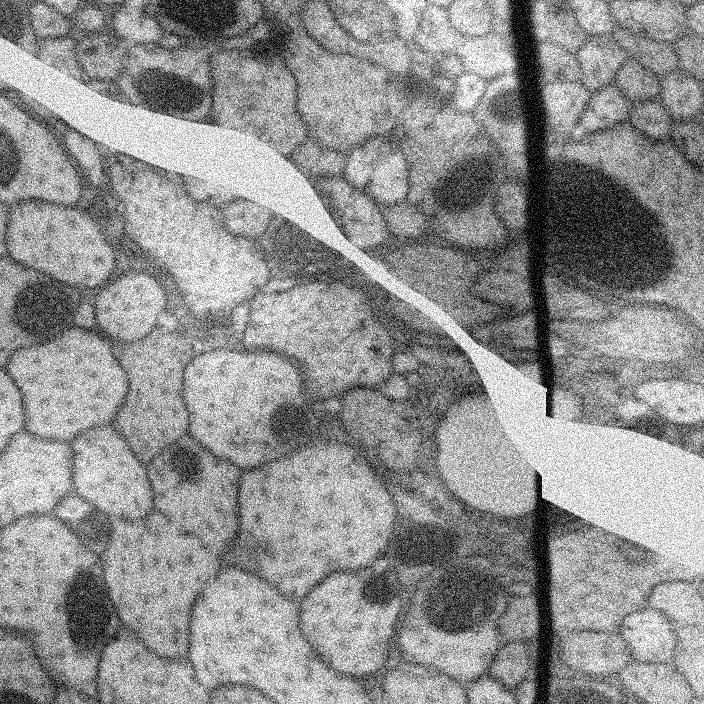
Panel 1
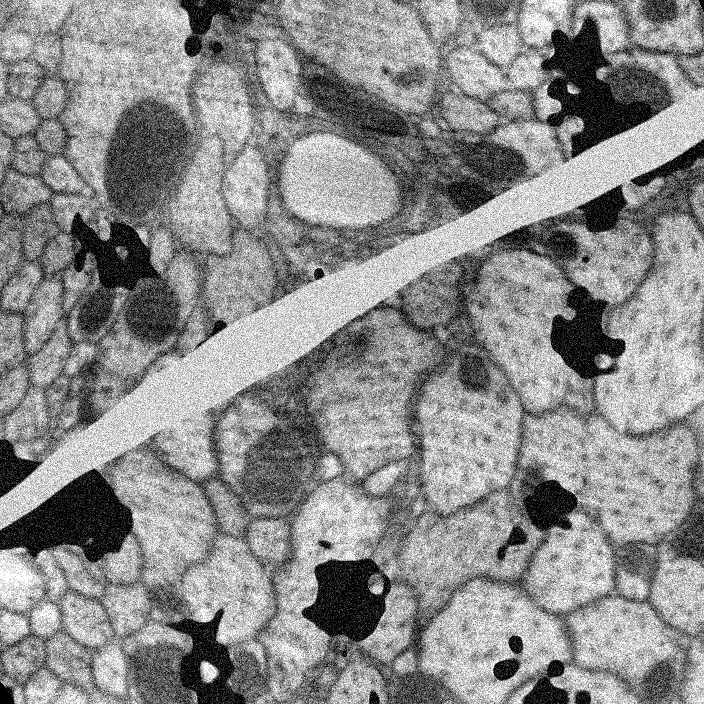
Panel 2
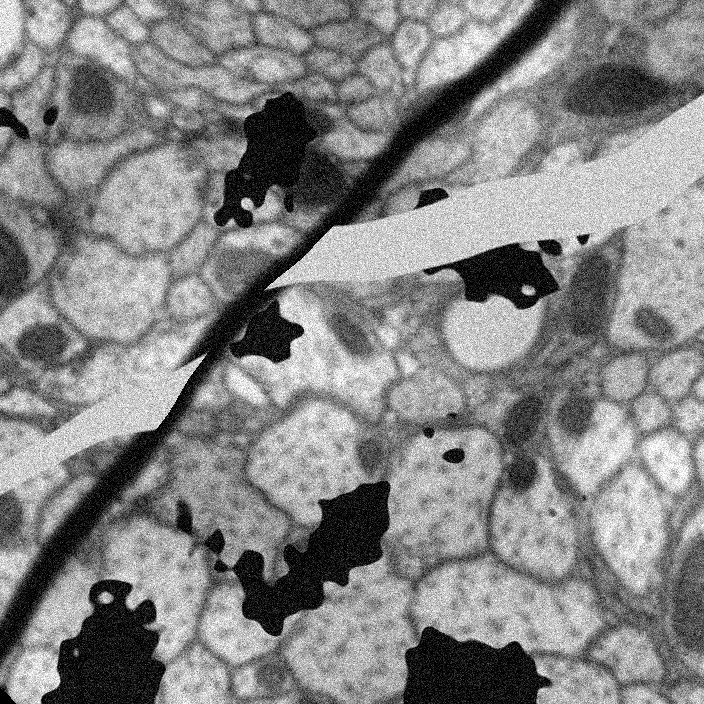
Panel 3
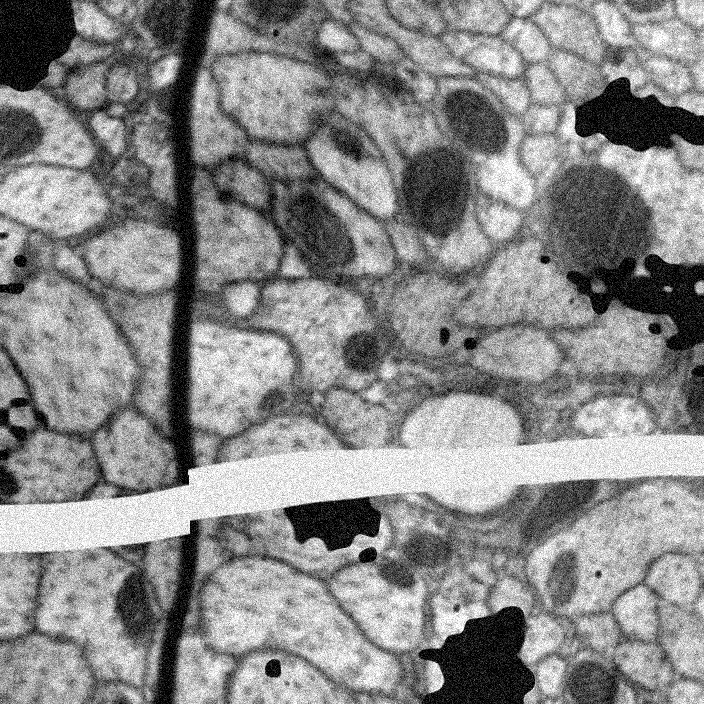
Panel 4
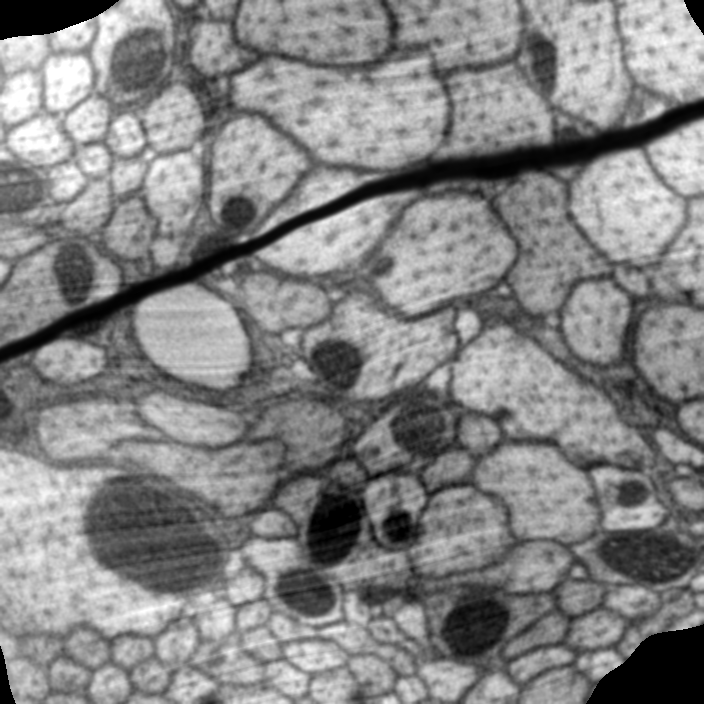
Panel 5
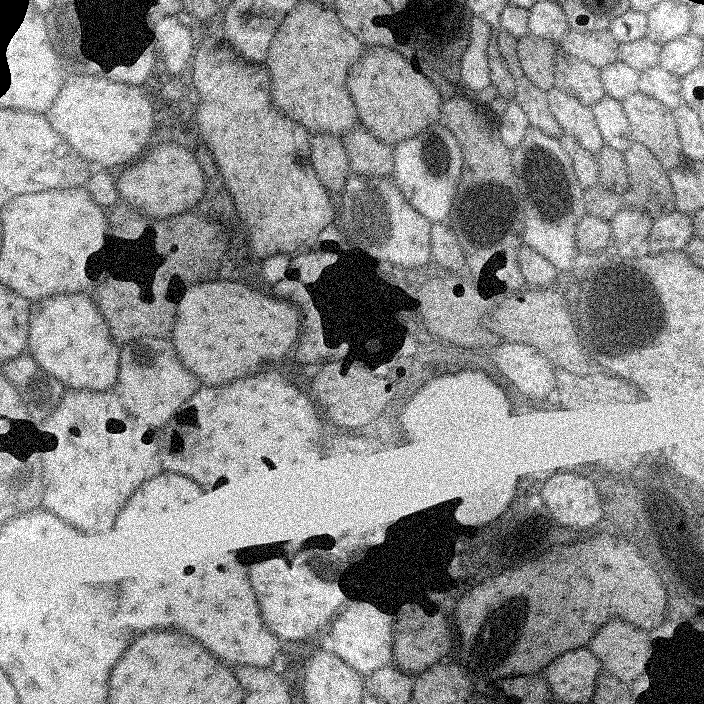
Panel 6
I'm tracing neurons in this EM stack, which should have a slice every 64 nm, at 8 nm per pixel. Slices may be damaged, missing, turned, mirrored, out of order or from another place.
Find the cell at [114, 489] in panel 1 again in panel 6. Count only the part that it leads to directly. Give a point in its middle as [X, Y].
[69, 339]

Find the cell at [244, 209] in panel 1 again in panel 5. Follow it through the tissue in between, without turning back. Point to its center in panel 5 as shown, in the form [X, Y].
[477, 432]

